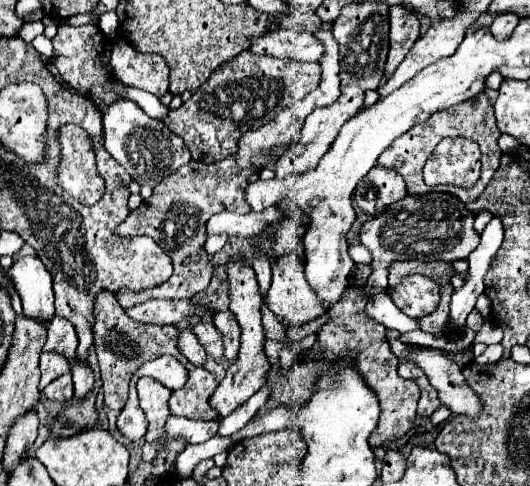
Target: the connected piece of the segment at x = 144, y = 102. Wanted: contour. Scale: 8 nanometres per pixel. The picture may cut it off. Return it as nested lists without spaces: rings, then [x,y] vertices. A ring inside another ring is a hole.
[[[109,88],[109,90],[117,90],[119,94],[123,94],[125,98],[133,100],[139,104],[141,110],[145,110],[145,114],[149,114],[151,118],[157,118],[157,120],[165,120],[169,116],[169,108],[165,104],[161,104],[161,100],[145,90],[139,90],[139,88]]]

